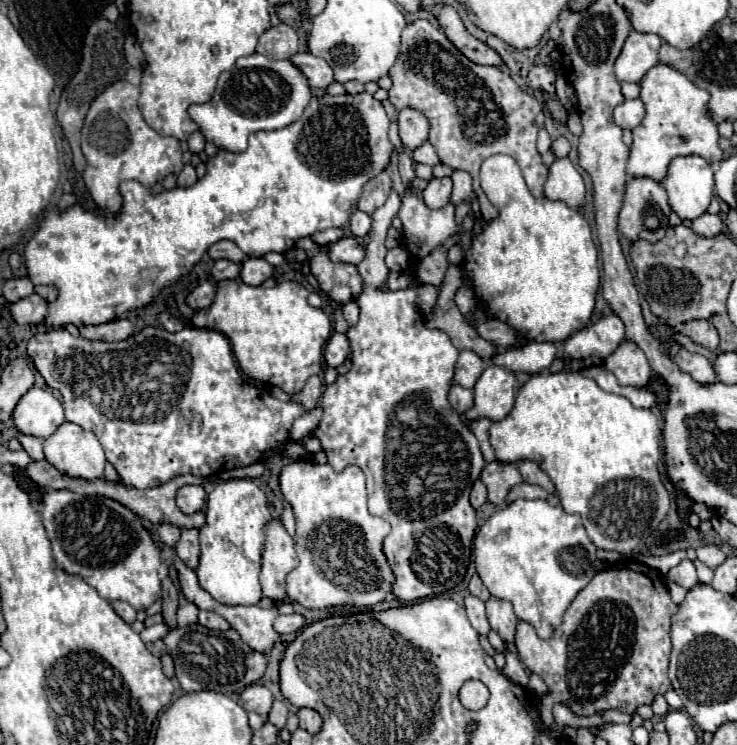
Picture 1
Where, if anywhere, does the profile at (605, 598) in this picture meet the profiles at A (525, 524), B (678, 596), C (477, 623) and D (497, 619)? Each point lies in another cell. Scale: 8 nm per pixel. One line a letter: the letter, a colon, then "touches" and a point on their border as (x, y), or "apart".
A: touches (562, 615)
B: touches (669, 594)
C: apart
D: touches (515, 630)

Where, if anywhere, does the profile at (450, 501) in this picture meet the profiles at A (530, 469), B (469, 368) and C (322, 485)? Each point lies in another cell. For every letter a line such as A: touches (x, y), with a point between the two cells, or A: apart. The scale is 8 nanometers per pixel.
A: apart
B: touches (454, 366)
C: touches (371, 515)

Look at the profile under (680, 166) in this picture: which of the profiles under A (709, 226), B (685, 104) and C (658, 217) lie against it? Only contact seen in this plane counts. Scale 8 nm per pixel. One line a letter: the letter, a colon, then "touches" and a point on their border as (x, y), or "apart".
A: touches (699, 216)
B: touches (687, 155)
C: touches (666, 195)

